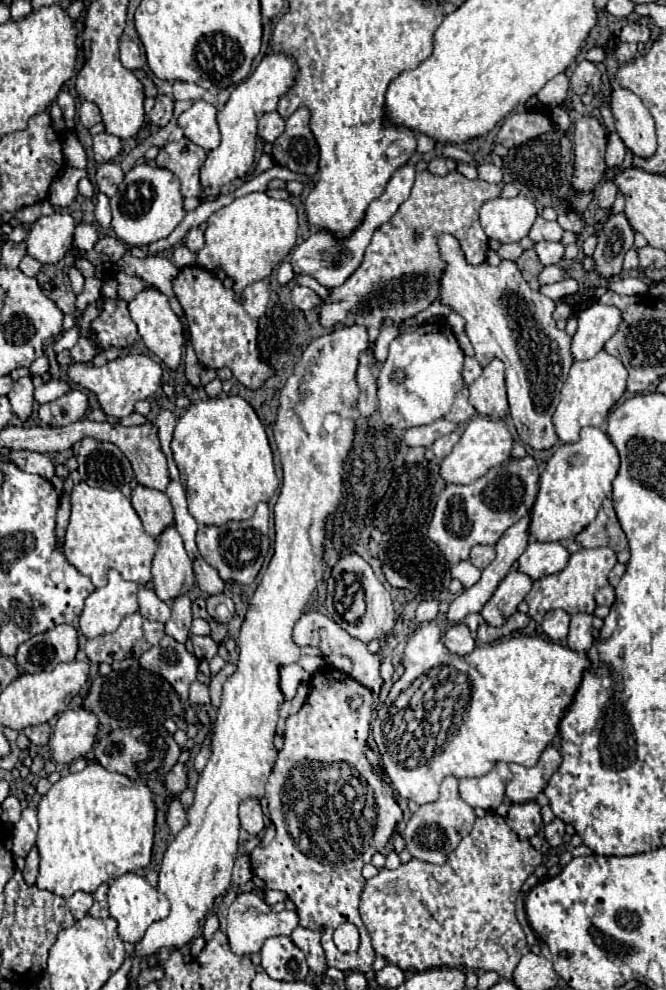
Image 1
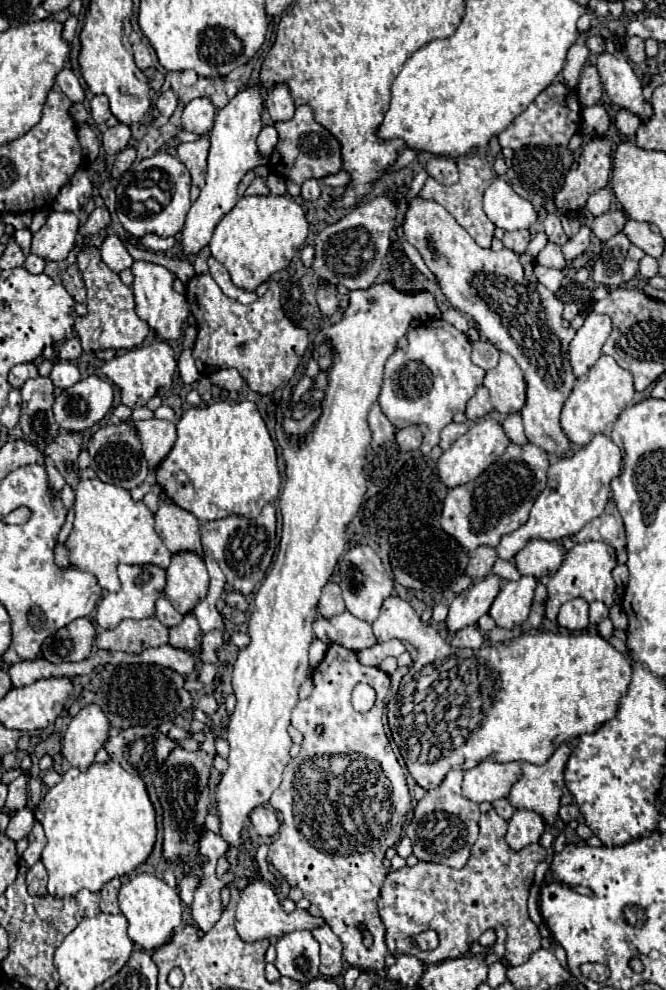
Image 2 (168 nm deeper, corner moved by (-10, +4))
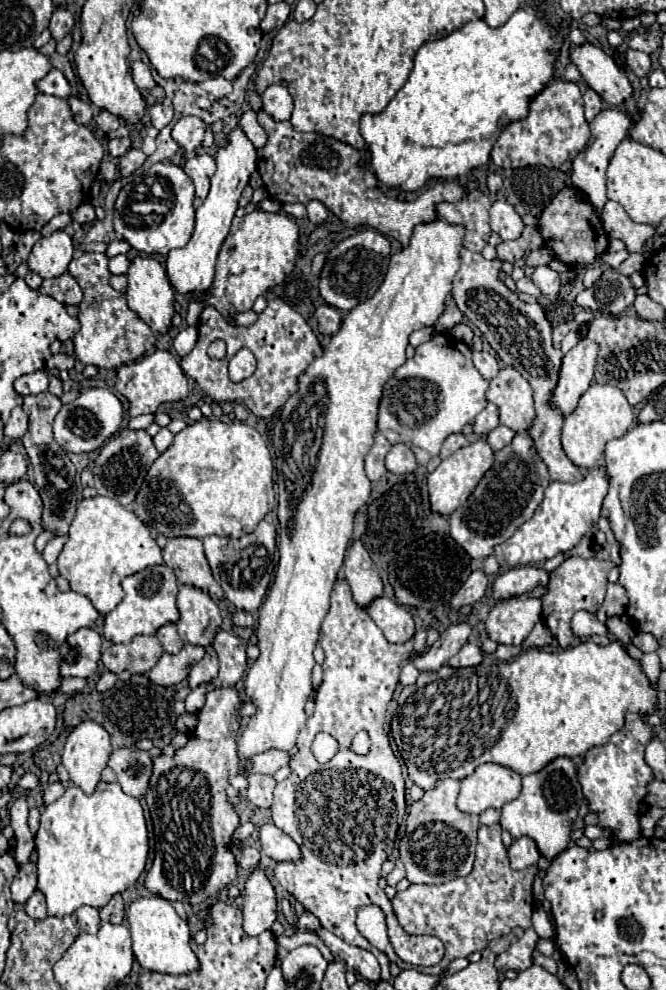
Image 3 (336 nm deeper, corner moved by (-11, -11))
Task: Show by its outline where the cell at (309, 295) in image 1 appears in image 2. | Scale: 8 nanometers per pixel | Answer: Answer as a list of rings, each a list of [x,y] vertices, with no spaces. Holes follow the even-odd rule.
[[[319,285],[319,289],[317,289],[317,303],[319,303],[319,309],[321,309],[321,313],[323,315],[333,315],[335,313],[335,309],[337,309],[337,305],[339,305],[339,301],[337,301],[337,297],[335,297],[335,291],[331,289],[331,287],[327,287],[327,285]]]

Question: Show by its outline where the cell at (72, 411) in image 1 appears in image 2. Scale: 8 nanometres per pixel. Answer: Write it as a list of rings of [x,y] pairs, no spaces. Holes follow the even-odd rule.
[[[91,375],[55,397],[53,413],[65,431],[85,431],[101,421],[113,405],[113,387]]]

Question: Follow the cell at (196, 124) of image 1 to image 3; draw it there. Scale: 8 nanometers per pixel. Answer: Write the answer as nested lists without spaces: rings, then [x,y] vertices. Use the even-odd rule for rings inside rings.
[[[184,116],[180,118],[172,128],[172,138],[178,142],[184,150],[196,150],[202,146],[204,140],[204,128],[206,124],[196,116]]]

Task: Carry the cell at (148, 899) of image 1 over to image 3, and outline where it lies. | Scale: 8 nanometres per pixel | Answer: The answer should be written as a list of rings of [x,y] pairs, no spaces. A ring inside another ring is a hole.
[[[160,896],[138,898],[130,904],[126,914],[134,942],[134,956],[144,970],[162,974],[190,974],[200,968],[200,962],[190,948],[188,924],[176,914],[168,900]]]

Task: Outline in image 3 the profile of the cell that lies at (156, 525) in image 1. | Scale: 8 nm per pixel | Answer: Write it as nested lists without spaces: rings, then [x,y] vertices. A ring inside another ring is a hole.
[[[172,538],[168,540],[162,554],[164,564],[176,572],[178,582],[208,592],[216,602],[226,598],[220,584],[212,578],[202,542],[198,538]]]

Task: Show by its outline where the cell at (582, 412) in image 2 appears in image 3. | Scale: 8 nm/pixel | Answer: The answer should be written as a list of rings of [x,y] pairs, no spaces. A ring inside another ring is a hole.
[[[592,384],[580,398],[576,410],[564,420],[562,426],[562,448],[566,456],[584,470],[590,470],[596,466],[596,462],[604,454],[606,442],[624,436],[628,428],[634,426],[634,412],[628,404],[626,396],[616,386],[600,386]]]

